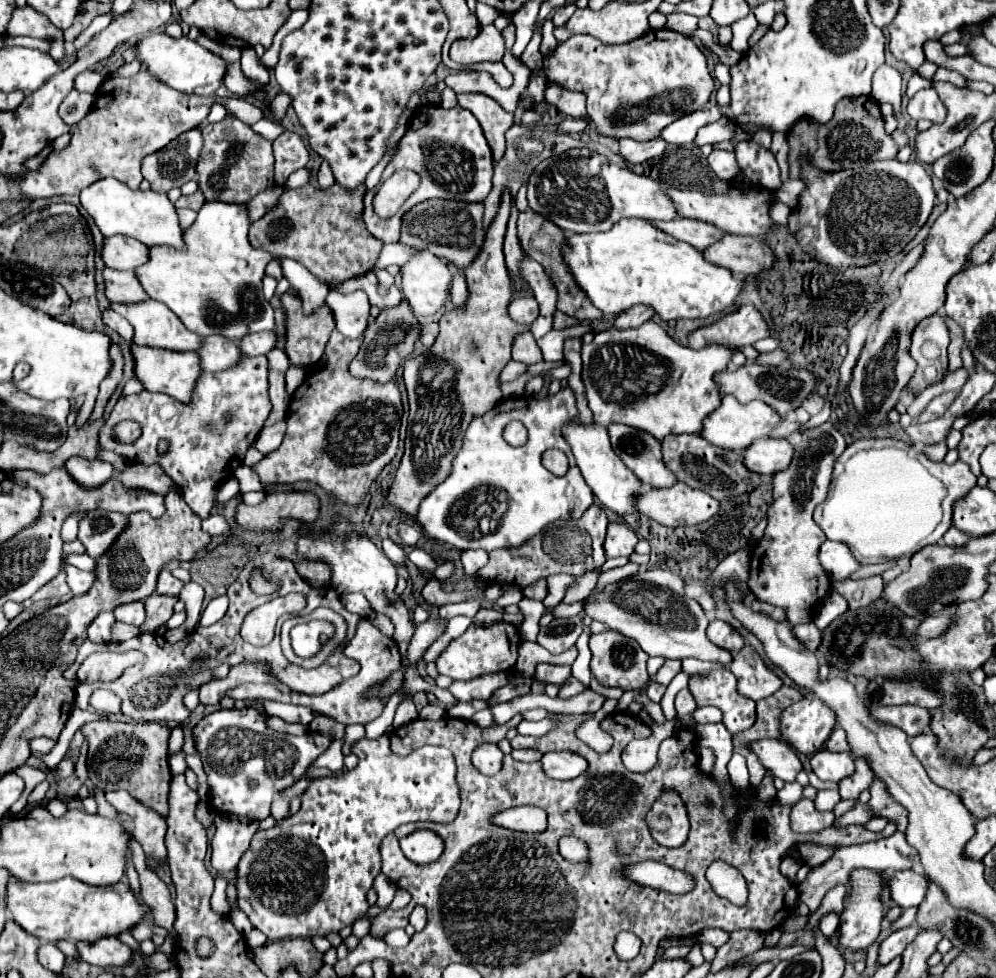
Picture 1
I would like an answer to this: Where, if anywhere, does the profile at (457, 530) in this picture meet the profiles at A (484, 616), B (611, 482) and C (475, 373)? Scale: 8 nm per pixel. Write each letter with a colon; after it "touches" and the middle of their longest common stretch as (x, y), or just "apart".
A: apart
B: touches (575, 459)
C: touches (455, 455)

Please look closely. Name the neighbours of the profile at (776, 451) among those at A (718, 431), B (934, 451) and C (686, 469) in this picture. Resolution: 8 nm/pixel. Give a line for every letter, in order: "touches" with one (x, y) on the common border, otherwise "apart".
A: touches (753, 441)
B: apart
C: touches (747, 466)

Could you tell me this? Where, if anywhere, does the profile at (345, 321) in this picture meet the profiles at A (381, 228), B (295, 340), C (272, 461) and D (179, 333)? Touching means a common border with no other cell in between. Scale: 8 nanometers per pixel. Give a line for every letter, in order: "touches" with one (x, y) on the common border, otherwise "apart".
A: apart
B: touches (332, 313)
C: touches (346, 337)
D: apart

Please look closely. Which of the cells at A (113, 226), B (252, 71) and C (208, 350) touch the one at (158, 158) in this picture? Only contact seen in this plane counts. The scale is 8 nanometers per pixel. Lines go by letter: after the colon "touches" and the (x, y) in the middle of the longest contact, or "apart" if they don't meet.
A: touches (157, 191)
B: apart
C: apart

